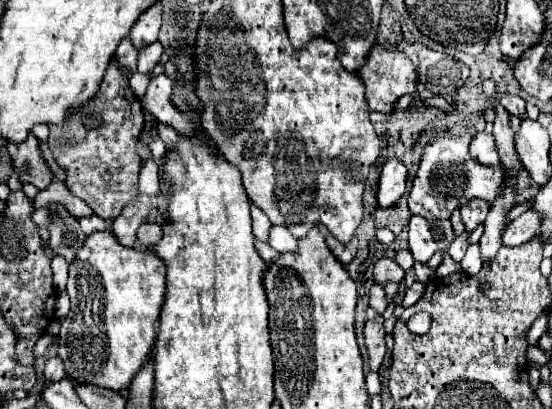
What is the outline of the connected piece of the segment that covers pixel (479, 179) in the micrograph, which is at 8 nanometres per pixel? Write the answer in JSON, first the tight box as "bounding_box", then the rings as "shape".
{"bounding_box":[408,130,506,220],"shape":[[[432,130],[430,140],[424,146],[420,168],[416,172],[412,190],[408,194],[408,208],[412,214],[420,214],[426,220],[442,220],[450,218],[454,210],[462,208],[466,200],[482,198],[492,206],[492,202],[502,194],[502,186],[506,186],[506,170],[502,170],[502,164],[498,166],[482,166],[476,164],[474,158],[470,158],[468,148],[472,138],[476,136],[476,130],[464,130],[454,134],[452,130]]]}

